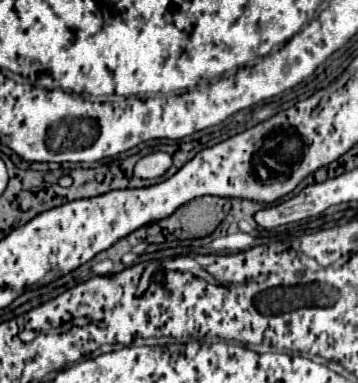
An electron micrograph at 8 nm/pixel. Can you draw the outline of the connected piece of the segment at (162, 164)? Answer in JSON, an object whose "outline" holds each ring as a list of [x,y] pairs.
{"outline":[[[156,151],[142,157],[136,163],[134,175],[140,179],[156,179],[156,177],[162,177],[170,169],[170,165],[172,165],[172,157],[164,151]]]}

